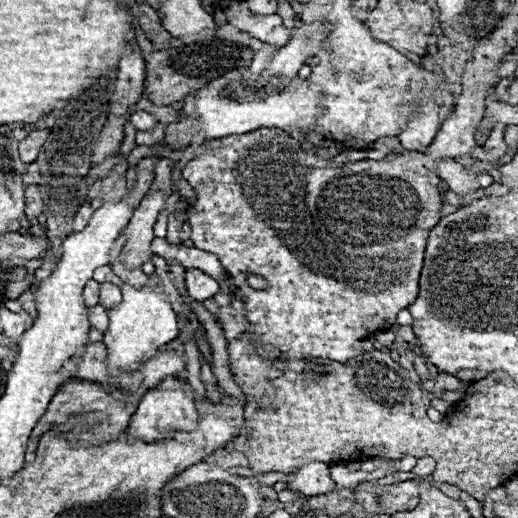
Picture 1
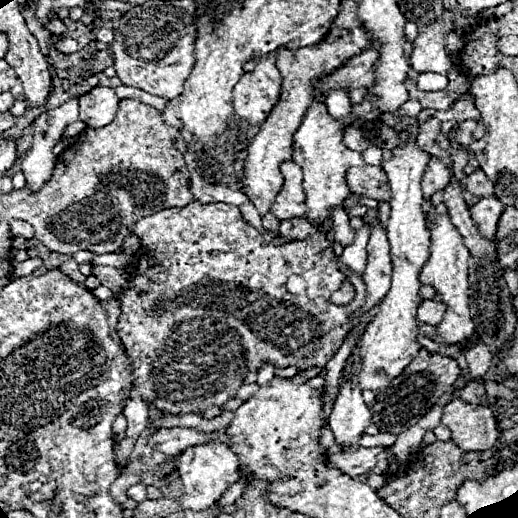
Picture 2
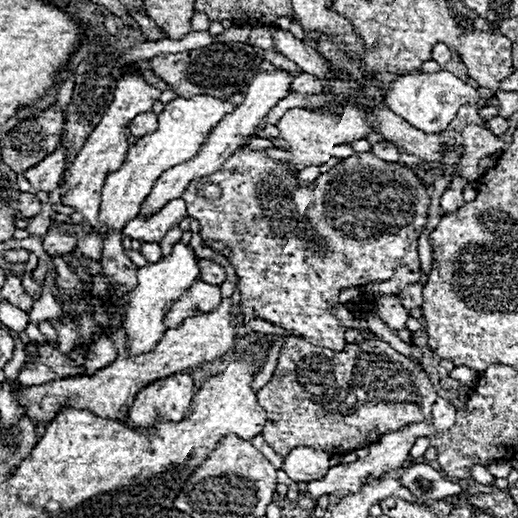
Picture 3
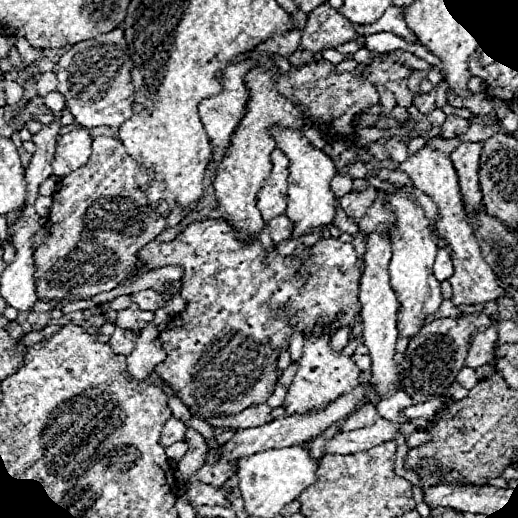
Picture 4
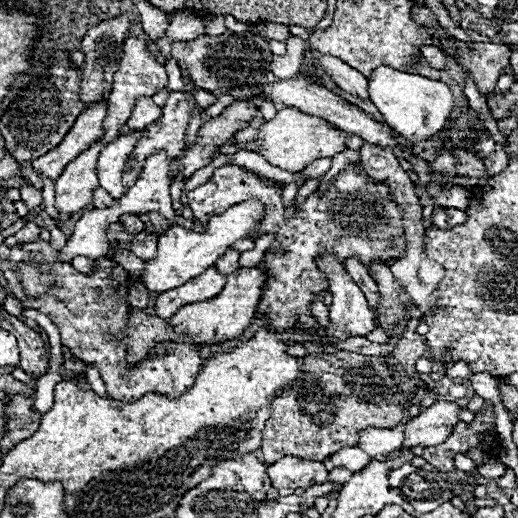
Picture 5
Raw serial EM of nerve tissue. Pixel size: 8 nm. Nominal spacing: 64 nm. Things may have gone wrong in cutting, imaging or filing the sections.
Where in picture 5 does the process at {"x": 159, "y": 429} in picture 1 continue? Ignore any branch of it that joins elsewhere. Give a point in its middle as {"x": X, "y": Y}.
{"x": 71, "y": 305}

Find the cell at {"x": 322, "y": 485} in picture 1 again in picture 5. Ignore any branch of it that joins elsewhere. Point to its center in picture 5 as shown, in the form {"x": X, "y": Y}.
{"x": 296, "y": 473}

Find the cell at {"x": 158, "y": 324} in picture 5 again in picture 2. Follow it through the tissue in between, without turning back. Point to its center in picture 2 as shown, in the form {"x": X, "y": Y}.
{"x": 262, "y": 180}

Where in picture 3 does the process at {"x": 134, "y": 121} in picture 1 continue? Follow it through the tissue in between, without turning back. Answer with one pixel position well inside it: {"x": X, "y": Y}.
{"x": 144, "y": 125}

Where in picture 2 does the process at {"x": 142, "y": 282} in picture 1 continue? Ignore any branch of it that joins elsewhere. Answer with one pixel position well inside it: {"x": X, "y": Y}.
{"x": 369, "y": 181}

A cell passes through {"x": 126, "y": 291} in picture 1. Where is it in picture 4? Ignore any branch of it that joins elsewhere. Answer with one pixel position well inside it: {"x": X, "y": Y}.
{"x": 310, "y": 202}

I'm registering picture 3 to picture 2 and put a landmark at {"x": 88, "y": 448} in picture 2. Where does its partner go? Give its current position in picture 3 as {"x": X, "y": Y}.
{"x": 510, "y": 190}

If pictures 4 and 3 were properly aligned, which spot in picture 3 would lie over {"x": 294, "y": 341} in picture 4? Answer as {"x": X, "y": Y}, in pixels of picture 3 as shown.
{"x": 296, "y": 188}

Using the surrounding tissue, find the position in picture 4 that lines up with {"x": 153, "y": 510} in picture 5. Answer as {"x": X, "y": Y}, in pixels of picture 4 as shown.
{"x": 135, "y": 16}

